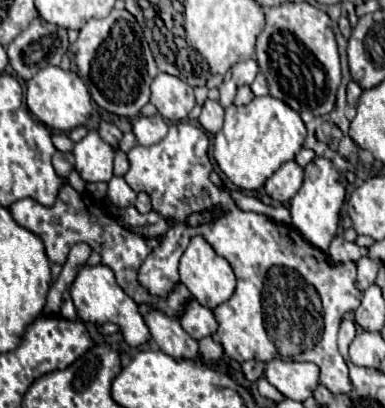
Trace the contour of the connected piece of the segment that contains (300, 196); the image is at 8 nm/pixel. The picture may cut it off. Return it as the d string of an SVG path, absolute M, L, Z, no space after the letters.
M315 158L313 162L309 162L305 166L303 186L290 201L289 210L291 218L293 218L293 226L301 232L301 236L305 240L309 240L309 244L327 252L331 240L337 234L339 212L341 212L343 200L345 200L345 186L341 184L339 172L333 168L333 164L329 164L329 160Z

